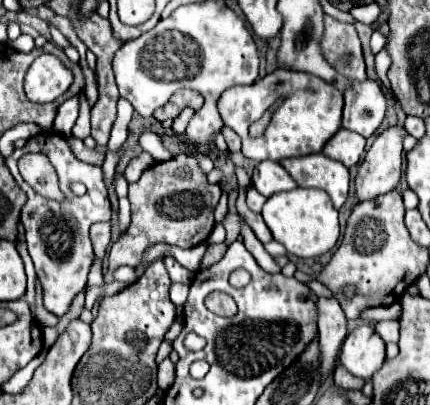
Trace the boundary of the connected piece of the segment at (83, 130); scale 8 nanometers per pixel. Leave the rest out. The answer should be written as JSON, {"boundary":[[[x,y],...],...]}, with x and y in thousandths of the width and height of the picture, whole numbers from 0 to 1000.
{"boundary":[[[186,240],[186,289],[167,319],[167,333],[181,343],[200,343],[209,333],[209,259],[200,249],[200,240]]]}

